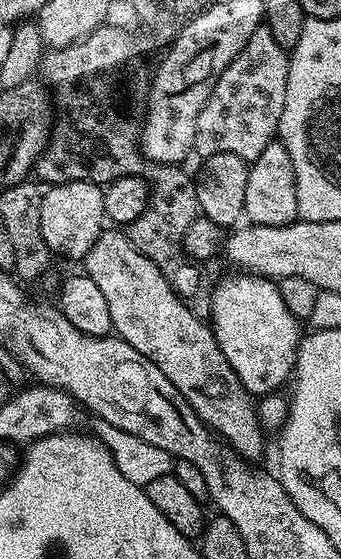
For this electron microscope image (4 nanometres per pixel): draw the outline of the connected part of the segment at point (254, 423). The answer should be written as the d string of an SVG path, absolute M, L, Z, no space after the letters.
M110 227L99 234L94 246L86 253L84 265L85 276L90 277L92 283L96 283L96 287L100 287L100 292L104 294L104 299L108 303L108 315L113 332L136 351L140 351L140 355L147 357L156 367L160 367L160 371L168 375L168 383L172 383L172 387L176 387L176 391L184 395L184 399L192 407L192 411L196 411L198 418L219 438L226 437L227 443L231 445L227 446L237 456L254 463L253 461L262 453L262 435L258 431L260 422L251 398L240 383L236 371L228 363L224 351L220 351L220 343L214 338L213 328L189 311L183 298L174 292L157 263L148 259L145 252L138 250L130 242L127 234L117 228Z

